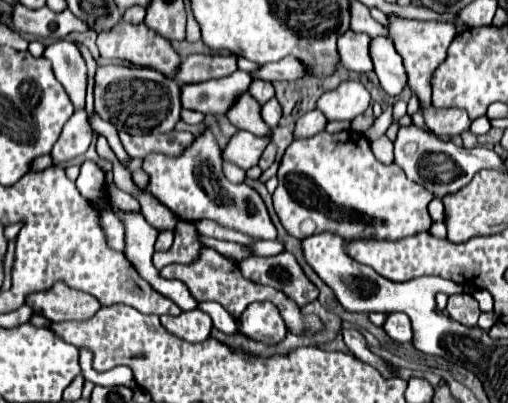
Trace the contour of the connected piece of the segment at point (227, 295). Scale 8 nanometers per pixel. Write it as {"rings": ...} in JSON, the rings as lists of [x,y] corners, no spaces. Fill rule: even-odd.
{"rings":[[[204,246],[204,248],[200,248],[200,250],[202,250],[200,256],[198,256],[196,260],[192,260],[190,264],[168,264],[166,268],[160,270],[160,274],[162,274],[164,278],[178,278],[178,280],[182,280],[182,282],[190,288],[190,294],[192,294],[198,302],[202,302],[202,300],[214,300],[214,302],[222,304],[234,318],[238,318],[238,316],[244,312],[244,308],[246,308],[248,304],[270,300],[270,302],[274,302],[276,308],[280,310],[280,314],[282,314],[282,318],[284,318],[288,330],[302,332],[302,330],[306,330],[306,328],[320,328],[320,324],[316,324],[316,318],[312,318],[312,316],[302,316],[302,314],[300,314],[300,308],[298,308],[290,298],[286,298],[284,292],[274,290],[274,288],[270,288],[270,286],[262,286],[262,284],[256,284],[256,282],[246,280],[246,278],[240,274],[238,264],[232,262],[230,258],[222,256],[222,254],[216,252],[214,248]]]}

